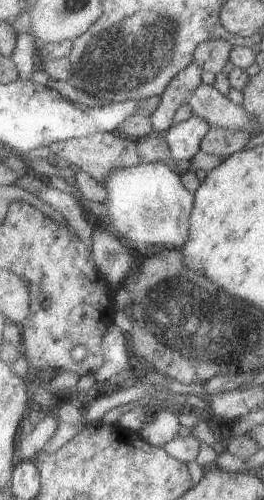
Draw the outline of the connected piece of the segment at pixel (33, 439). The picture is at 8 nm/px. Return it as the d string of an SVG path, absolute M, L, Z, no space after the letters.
M53 415L43 417L35 430L21 440L20 451L17 455L20 458L19 461L34 460L39 453L43 452L44 447L57 433L60 422L60 418Z

